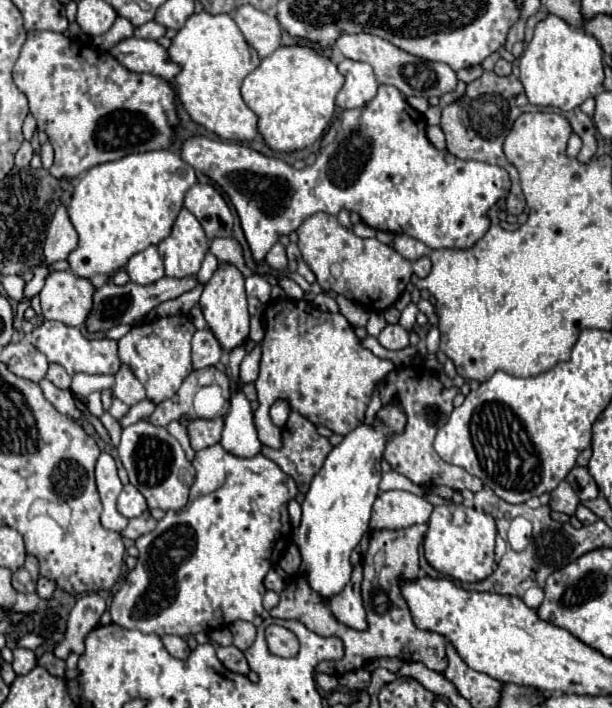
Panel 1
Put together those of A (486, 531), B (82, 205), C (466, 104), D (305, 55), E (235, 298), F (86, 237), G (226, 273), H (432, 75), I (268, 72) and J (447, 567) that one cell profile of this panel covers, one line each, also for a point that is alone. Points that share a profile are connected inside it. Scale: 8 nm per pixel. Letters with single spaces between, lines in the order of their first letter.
A J
B F
C
D I
E G
H

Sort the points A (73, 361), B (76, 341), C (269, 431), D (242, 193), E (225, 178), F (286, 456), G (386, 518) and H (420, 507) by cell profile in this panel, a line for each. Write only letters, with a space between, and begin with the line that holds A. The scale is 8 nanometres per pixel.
A B
C
D E
F
G H

